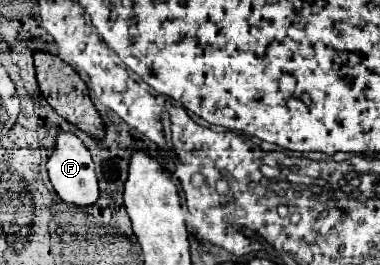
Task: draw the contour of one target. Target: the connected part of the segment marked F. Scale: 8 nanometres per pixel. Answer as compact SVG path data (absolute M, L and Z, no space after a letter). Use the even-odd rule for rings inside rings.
M65 131L59 133L55 151L47 161L47 169L49 169L49 179L51 179L57 195L65 203L71 203L71 205L77 205L77 207L91 207L99 199L99 181L97 181L97 175L95 175L91 155L85 153L85 145L81 143L81 139L77 135L65 133Z

